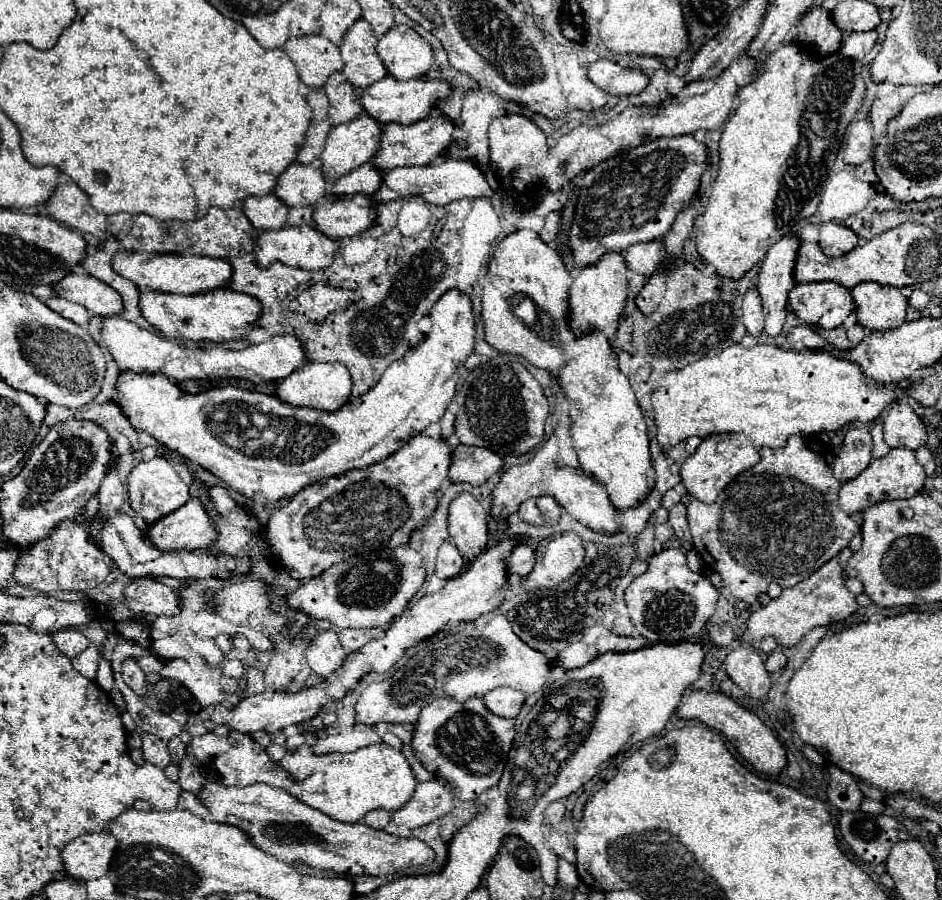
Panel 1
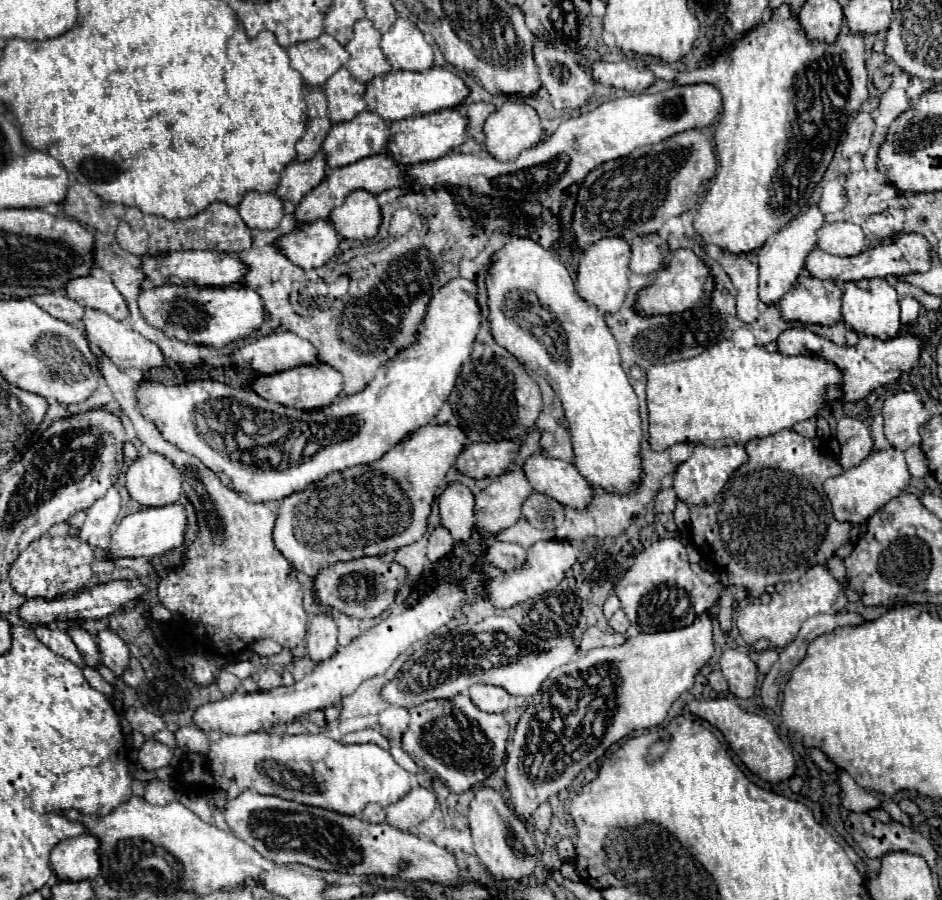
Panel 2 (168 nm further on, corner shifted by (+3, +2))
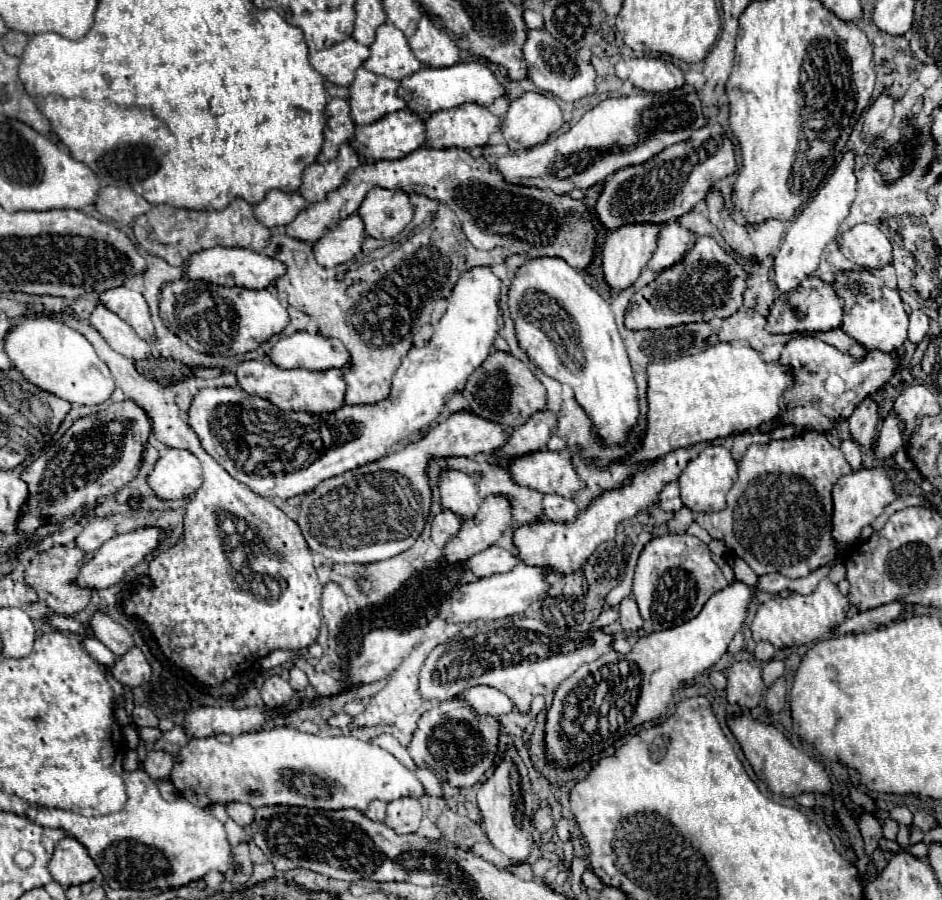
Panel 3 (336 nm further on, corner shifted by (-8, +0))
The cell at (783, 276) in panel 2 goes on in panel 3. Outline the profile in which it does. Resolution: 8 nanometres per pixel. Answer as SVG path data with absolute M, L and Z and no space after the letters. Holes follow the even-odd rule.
M845 152L841 162L835 166L833 174L827 178L827 182L817 190L815 198L801 210L801 214L795 218L791 228L787 230L787 236L781 242L779 252L775 254L773 262L773 282L781 292L789 292L797 288L807 276L811 276L817 266L821 252L825 246L835 238L839 224L847 218L849 208L855 200L855 152Z

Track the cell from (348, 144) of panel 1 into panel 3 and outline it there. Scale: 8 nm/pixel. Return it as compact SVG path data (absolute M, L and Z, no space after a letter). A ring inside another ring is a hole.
M399 110L393 114L383 116L381 120L367 124L367 126L357 126L355 128L355 136L351 140L353 148L369 158L369 160L399 160L405 158L407 154L411 154L413 150L421 148L425 142L425 122L419 114L411 112L411 110Z

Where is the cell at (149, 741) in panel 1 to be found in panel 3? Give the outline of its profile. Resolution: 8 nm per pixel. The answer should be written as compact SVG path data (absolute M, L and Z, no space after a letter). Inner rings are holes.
M151 750L143 762L143 770L153 778L153 782L167 780L173 768L173 756L161 750Z

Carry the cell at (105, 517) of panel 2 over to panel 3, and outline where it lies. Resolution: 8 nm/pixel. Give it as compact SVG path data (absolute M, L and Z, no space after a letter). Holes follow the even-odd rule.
M107 516L95 518L85 524L83 532L75 540L75 546L81 548L85 554L93 554L103 542L107 542L113 536L115 536L115 524L111 522L111 518Z

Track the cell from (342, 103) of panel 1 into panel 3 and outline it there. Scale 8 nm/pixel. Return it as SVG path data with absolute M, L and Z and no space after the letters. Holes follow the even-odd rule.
M359 68L353 84L349 86L349 104L351 118L355 124L373 124L385 114L403 110L405 98L397 96L399 82L373 74L365 68Z

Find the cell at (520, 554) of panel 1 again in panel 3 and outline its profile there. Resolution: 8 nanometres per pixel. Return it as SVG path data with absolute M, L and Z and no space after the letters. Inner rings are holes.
M489 546L467 560L469 570L479 578L493 576L499 572L509 572L517 564L519 564L519 558L511 550L505 550L499 546Z

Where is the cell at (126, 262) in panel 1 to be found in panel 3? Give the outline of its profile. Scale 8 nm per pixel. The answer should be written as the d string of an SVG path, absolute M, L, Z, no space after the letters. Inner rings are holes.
M215 246L215 248L193 254L185 272L191 280L207 280L207 282L221 284L221 286L243 286L243 288L261 290L261 288L275 284L277 278L281 278L285 274L285 264L277 258L269 258L269 256L253 252L253 250Z

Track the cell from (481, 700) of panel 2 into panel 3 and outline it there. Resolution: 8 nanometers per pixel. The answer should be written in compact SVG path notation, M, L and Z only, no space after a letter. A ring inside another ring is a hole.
M471 686L469 690L463 690L461 698L469 702L477 714L489 714L497 718L513 710L513 702L491 686Z

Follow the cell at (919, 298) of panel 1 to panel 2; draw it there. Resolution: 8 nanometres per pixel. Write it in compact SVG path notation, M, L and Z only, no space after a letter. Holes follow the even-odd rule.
M904 298L902 300L902 322L904 324L914 324L916 316L918 316L918 310L920 310L920 304L916 300Z

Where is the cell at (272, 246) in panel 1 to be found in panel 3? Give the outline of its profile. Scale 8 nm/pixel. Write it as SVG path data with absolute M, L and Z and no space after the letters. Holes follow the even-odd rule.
M351 214L349 218L341 220L335 230L331 230L313 244L315 258L325 268L343 264L361 252L363 238L365 238L363 220L359 214Z

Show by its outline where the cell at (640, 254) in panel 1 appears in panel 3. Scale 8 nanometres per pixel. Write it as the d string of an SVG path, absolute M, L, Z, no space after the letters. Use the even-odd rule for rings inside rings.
M677 220L667 222L659 234L659 242L657 242L657 250L653 254L653 258L649 260L649 268L653 272L663 272L665 268L677 264L685 252L695 244L697 236L683 228Z

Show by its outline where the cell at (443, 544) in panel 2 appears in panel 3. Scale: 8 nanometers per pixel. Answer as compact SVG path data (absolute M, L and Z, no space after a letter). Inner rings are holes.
M451 510L439 512L439 514L431 520L431 538L433 538L433 542L435 542L439 548L443 548L443 546L447 544L447 540L457 534L459 526L461 526L461 520L459 520L457 514L453 514Z

